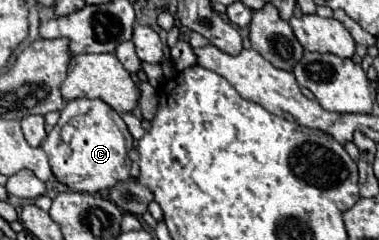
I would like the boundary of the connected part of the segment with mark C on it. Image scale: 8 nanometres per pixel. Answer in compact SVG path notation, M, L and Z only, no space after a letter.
M77 98L63 106L59 122L47 134L41 148L49 156L51 170L61 184L67 184L71 190L77 192L97 194L129 178L125 158L130 143L133 143L133 138L122 117L115 110L97 98Z

